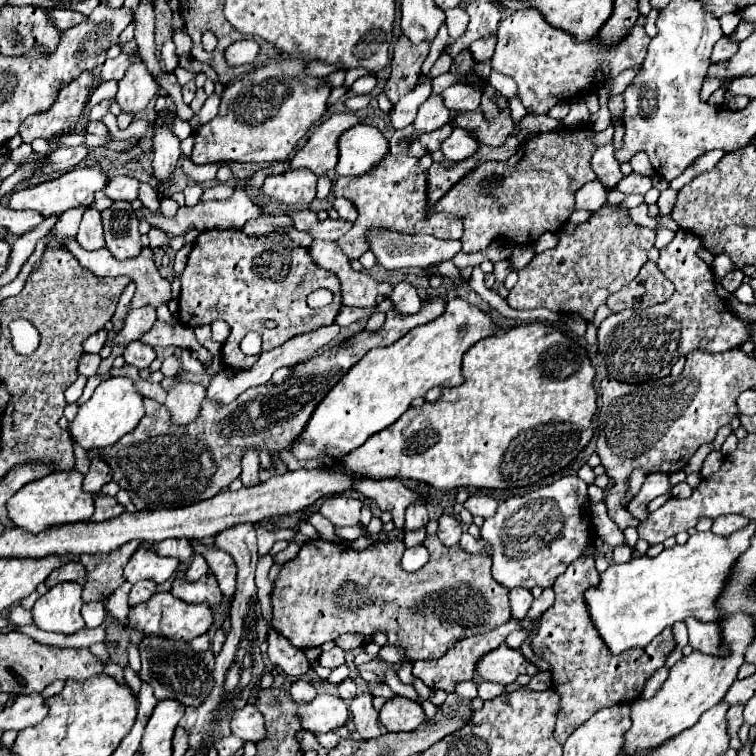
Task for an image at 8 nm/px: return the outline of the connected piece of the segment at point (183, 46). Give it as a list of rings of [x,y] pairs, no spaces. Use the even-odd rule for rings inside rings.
[[[184,28],[177,29],[174,32],[172,39],[175,44],[175,52],[177,56],[180,56],[181,52],[188,55],[190,54],[192,42]]]

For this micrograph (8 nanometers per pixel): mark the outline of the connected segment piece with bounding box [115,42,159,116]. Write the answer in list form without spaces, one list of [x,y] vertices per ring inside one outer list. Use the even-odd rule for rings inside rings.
[[[125,42],[121,44],[121,52],[129,58],[135,58],[135,62],[127,68],[125,76],[119,82],[119,92],[115,100],[119,102],[123,112],[133,112],[135,116],[147,108],[147,104],[157,96],[159,84],[147,70],[145,62],[139,56],[137,42]]]

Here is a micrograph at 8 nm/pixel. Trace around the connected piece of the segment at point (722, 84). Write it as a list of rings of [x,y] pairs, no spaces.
[[[707,76],[707,78],[705,78],[705,82],[703,82],[703,88],[701,88],[700,91],[701,100],[709,100],[709,96],[711,96],[715,90],[719,90],[719,88],[727,90],[731,82],[733,82],[733,80],[719,80],[719,78]]]

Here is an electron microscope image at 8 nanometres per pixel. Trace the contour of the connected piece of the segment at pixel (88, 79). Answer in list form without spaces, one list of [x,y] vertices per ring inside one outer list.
[[[85,72],[77,80],[73,80],[69,86],[63,86],[51,110],[25,118],[25,122],[19,128],[23,142],[31,144],[35,138],[51,138],[57,132],[71,134],[93,90],[93,84],[95,84],[93,74]]]

